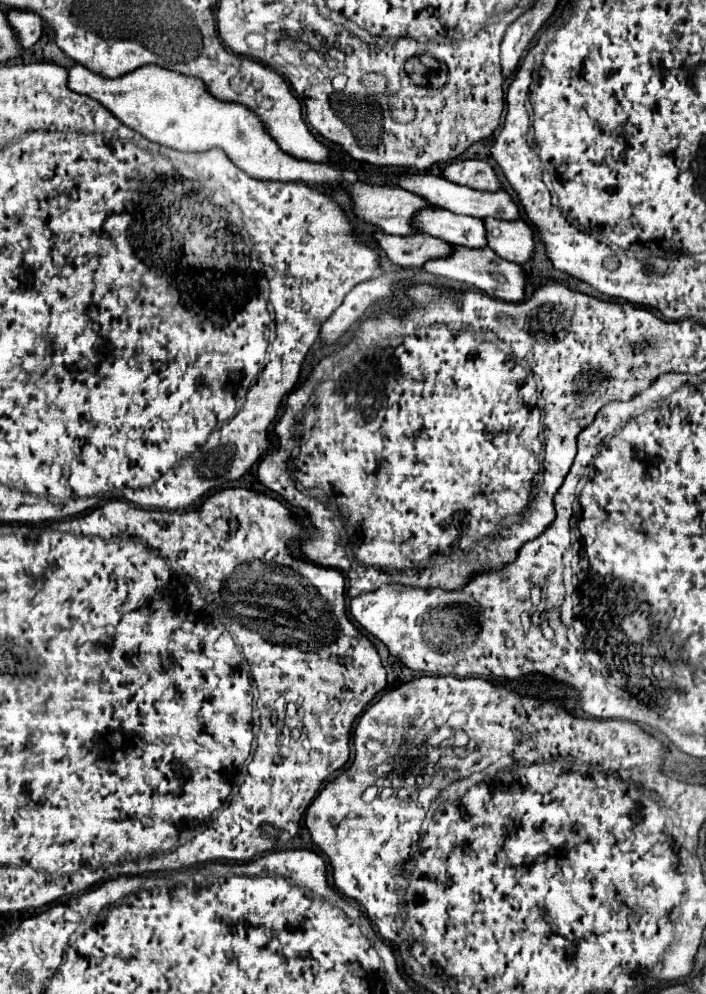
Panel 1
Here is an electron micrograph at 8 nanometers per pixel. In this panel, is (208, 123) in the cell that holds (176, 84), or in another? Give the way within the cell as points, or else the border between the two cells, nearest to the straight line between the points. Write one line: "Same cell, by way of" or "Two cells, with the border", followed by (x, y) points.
Same cell, by way of (204, 121)

